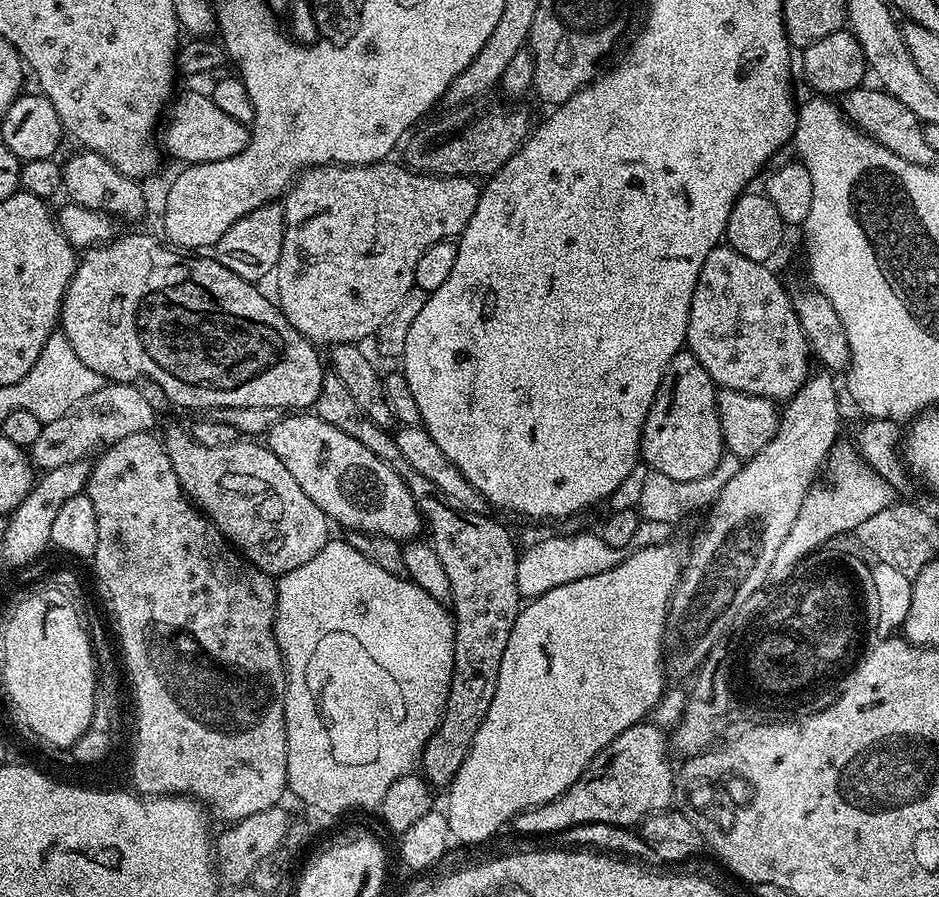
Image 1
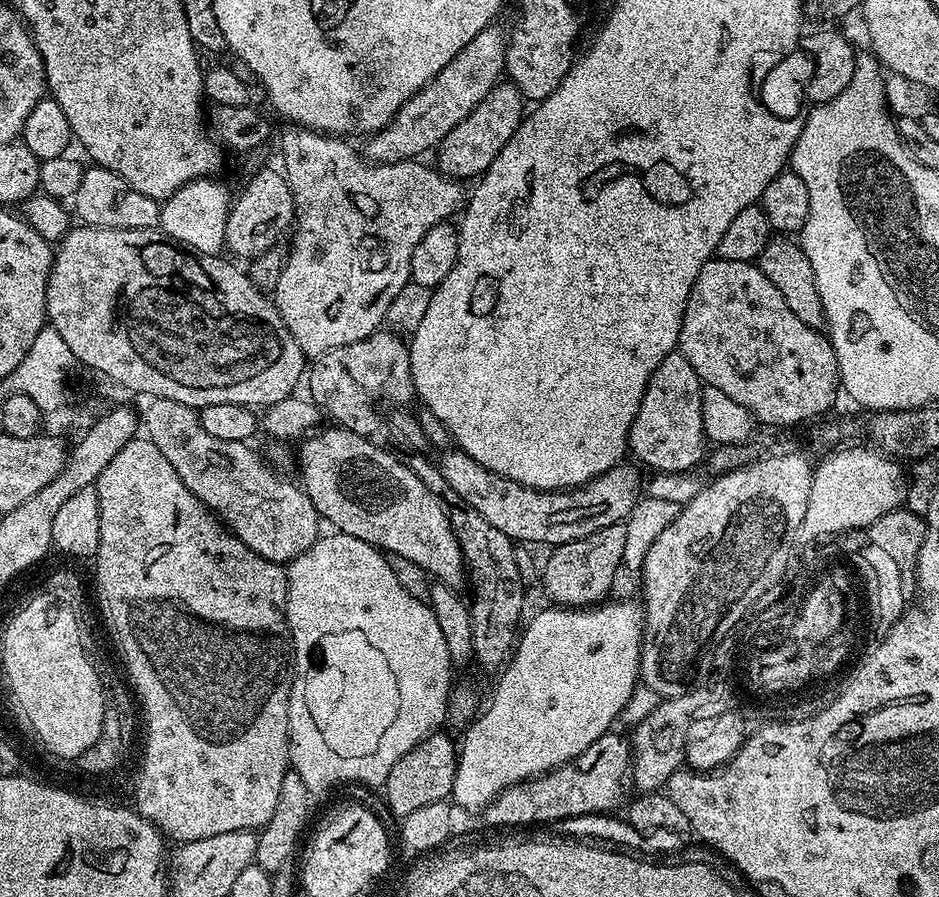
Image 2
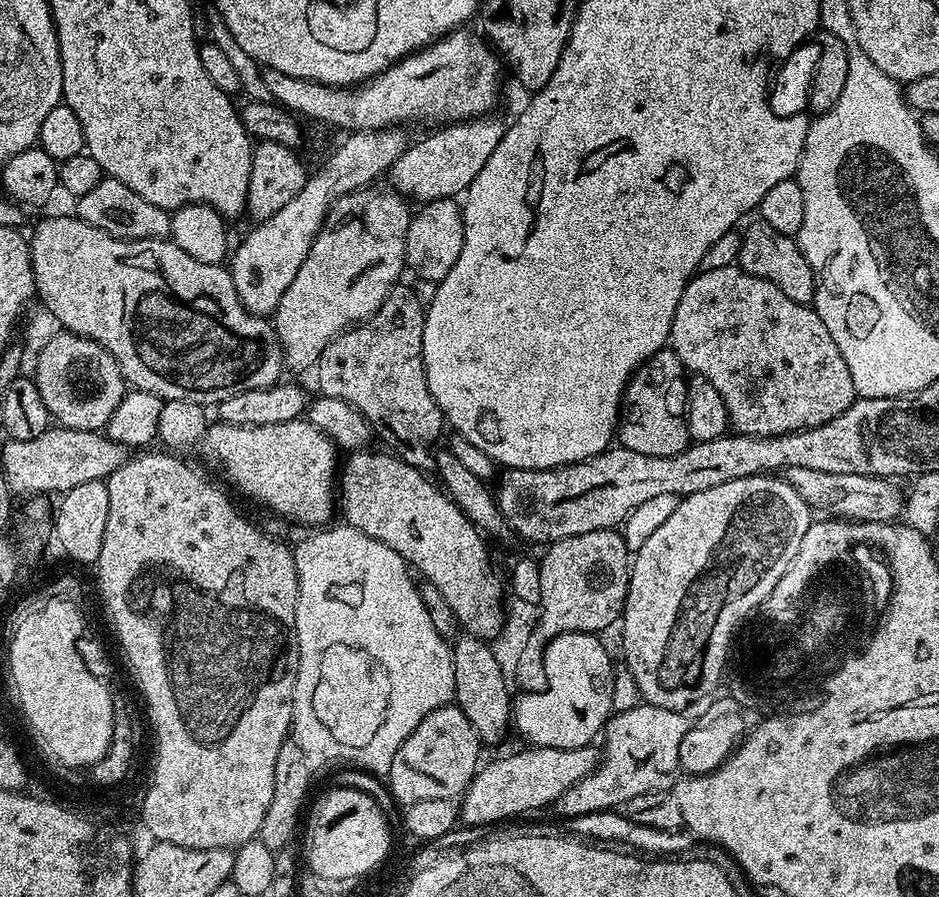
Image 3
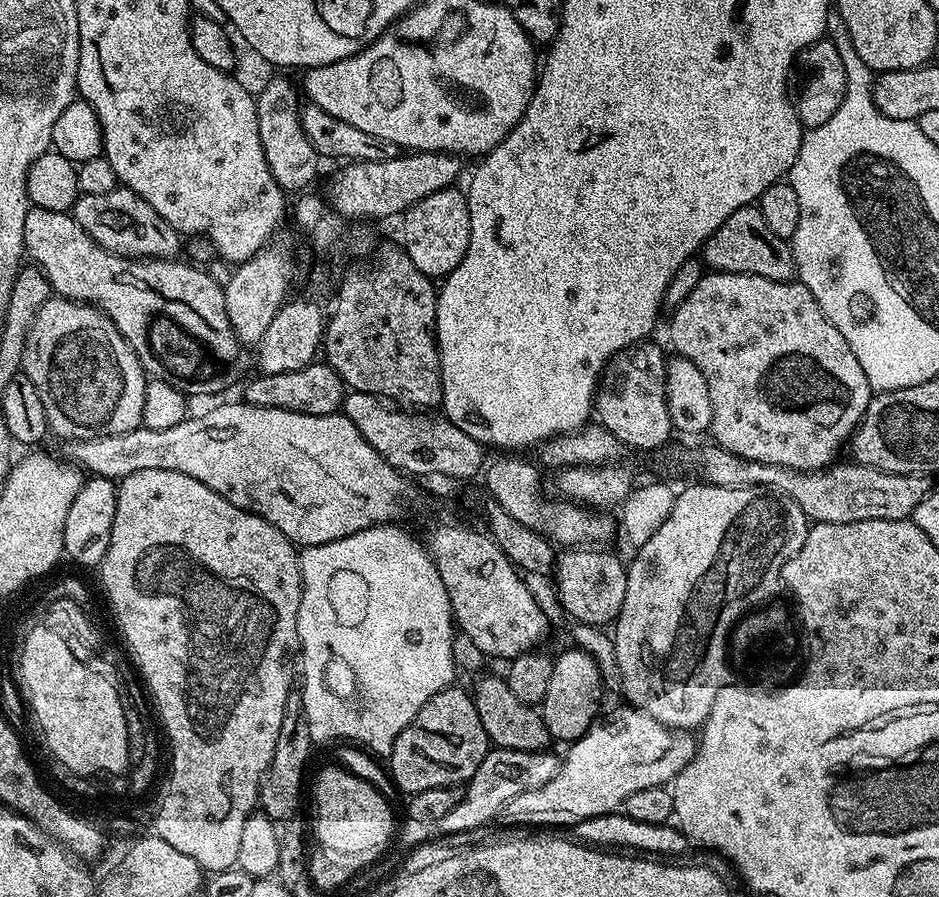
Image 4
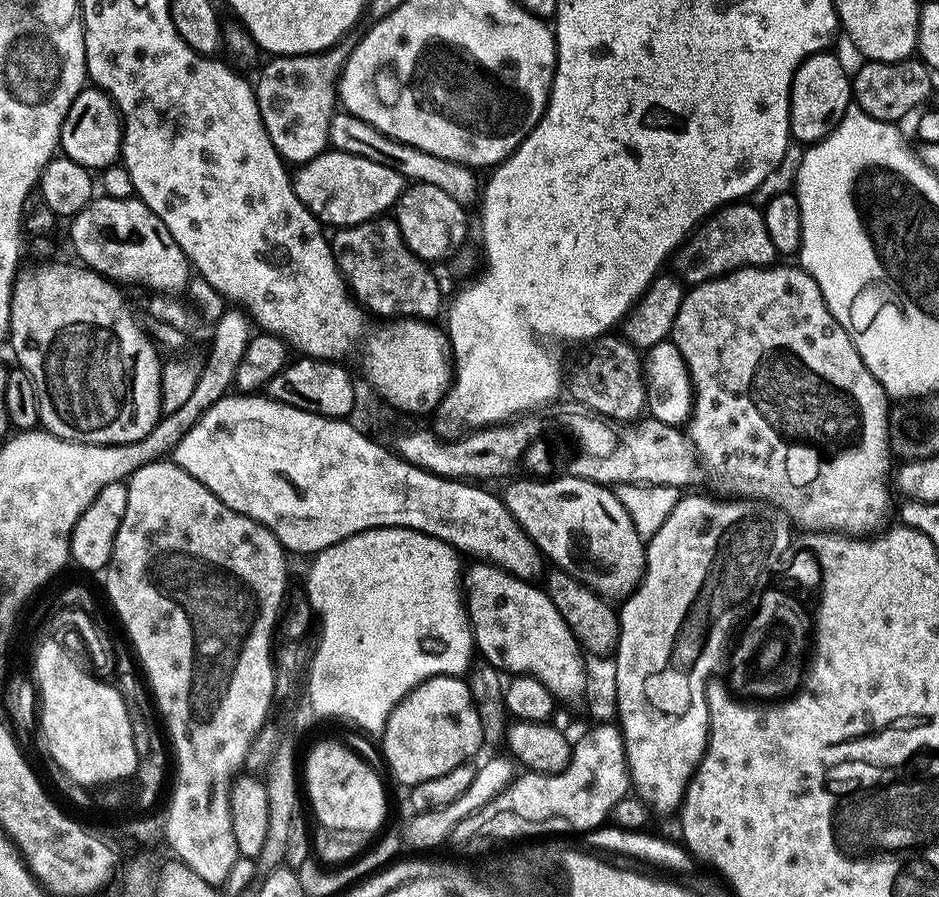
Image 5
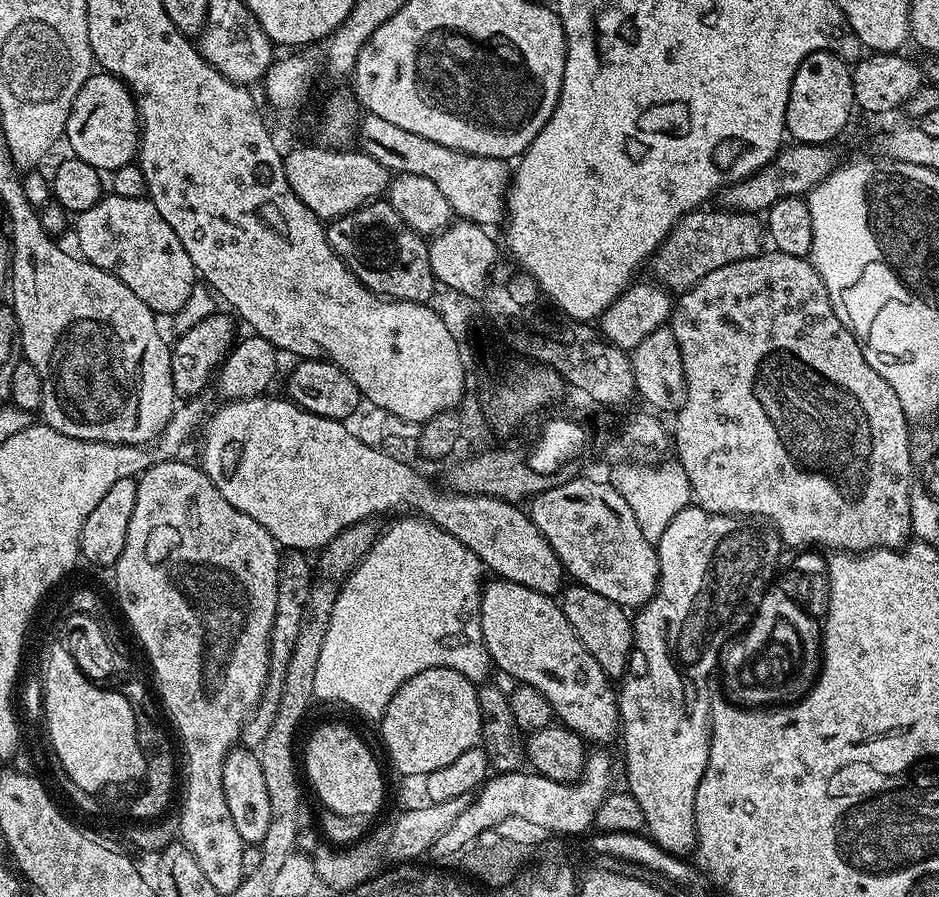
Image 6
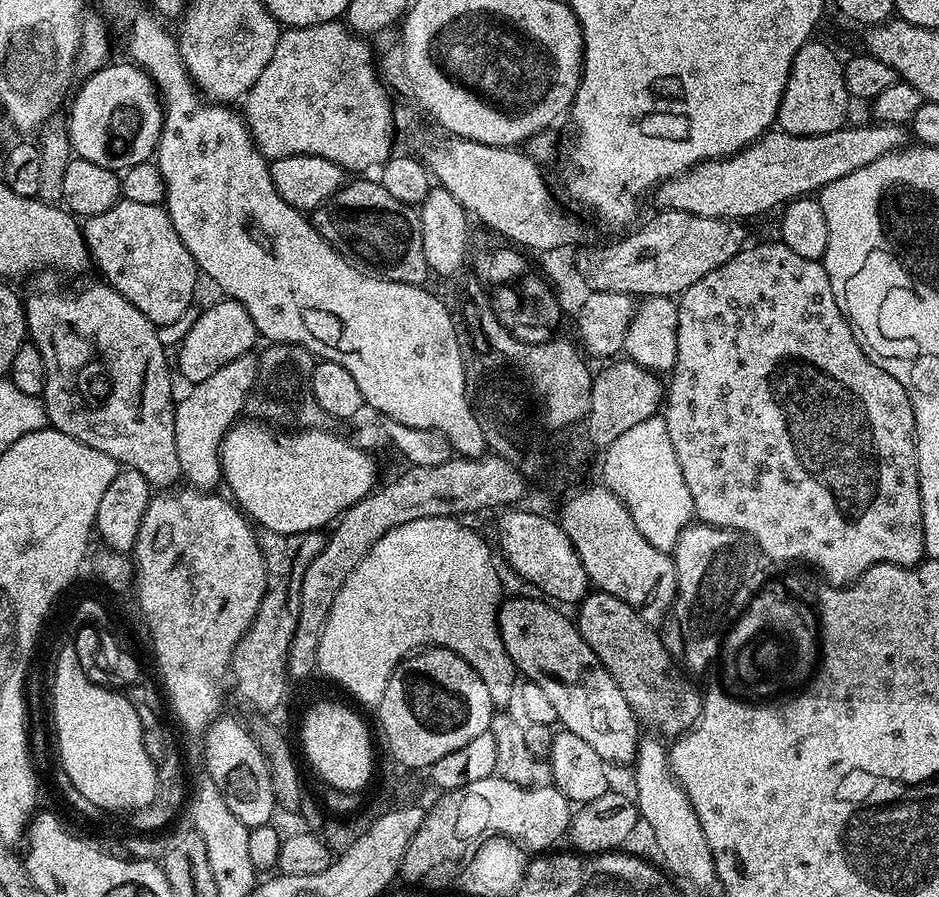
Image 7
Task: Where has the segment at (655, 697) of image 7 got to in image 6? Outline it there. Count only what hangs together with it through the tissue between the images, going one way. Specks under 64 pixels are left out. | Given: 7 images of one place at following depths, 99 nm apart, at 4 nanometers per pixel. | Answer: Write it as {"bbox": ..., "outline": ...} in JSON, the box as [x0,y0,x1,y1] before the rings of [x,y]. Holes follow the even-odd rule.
{"bbox":[558,582,634,678],"outline":[[[575,582],[569,583],[563,589],[558,603],[562,614],[566,614],[566,622],[574,626],[574,634],[578,634],[582,646],[590,650],[594,662],[602,666],[602,670],[609,678],[623,677],[634,652],[632,620],[625,608],[620,604],[610,602],[610,598],[605,598],[602,594],[590,590],[584,584]]]}

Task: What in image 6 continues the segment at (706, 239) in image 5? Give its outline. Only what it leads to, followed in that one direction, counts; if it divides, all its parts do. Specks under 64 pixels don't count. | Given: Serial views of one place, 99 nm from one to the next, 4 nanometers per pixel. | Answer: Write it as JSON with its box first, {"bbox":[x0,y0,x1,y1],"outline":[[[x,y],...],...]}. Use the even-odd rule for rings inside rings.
{"bbox":[650,206,766,294],"outline":[[[704,206],[697,211],[684,213],[651,258],[650,269],[657,276],[653,277],[669,293],[679,294],[690,290],[702,282],[706,274],[722,266],[730,266],[730,262],[754,258],[765,247],[766,228],[757,213],[734,212],[723,206],[716,206],[713,212],[710,209]]]}

